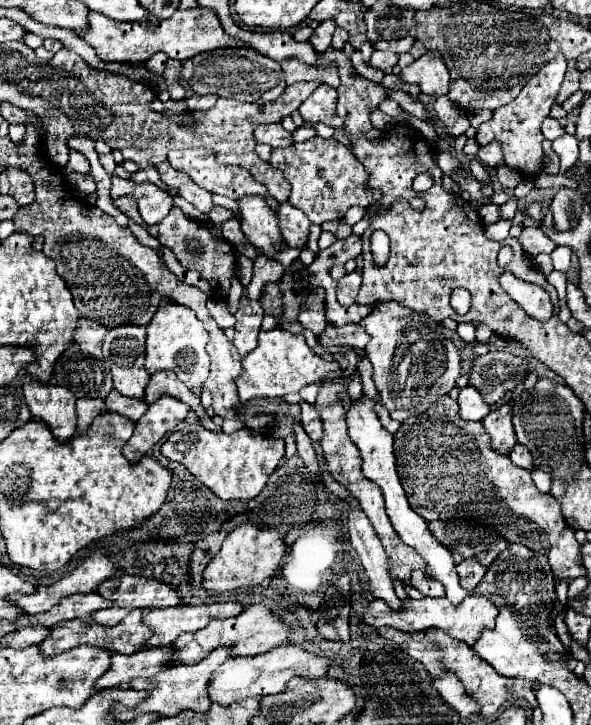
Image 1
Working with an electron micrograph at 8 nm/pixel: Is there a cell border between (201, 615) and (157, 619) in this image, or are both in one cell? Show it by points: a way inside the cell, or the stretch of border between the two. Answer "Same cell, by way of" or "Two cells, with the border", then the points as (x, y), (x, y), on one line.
Same cell, by way of (179, 615)

